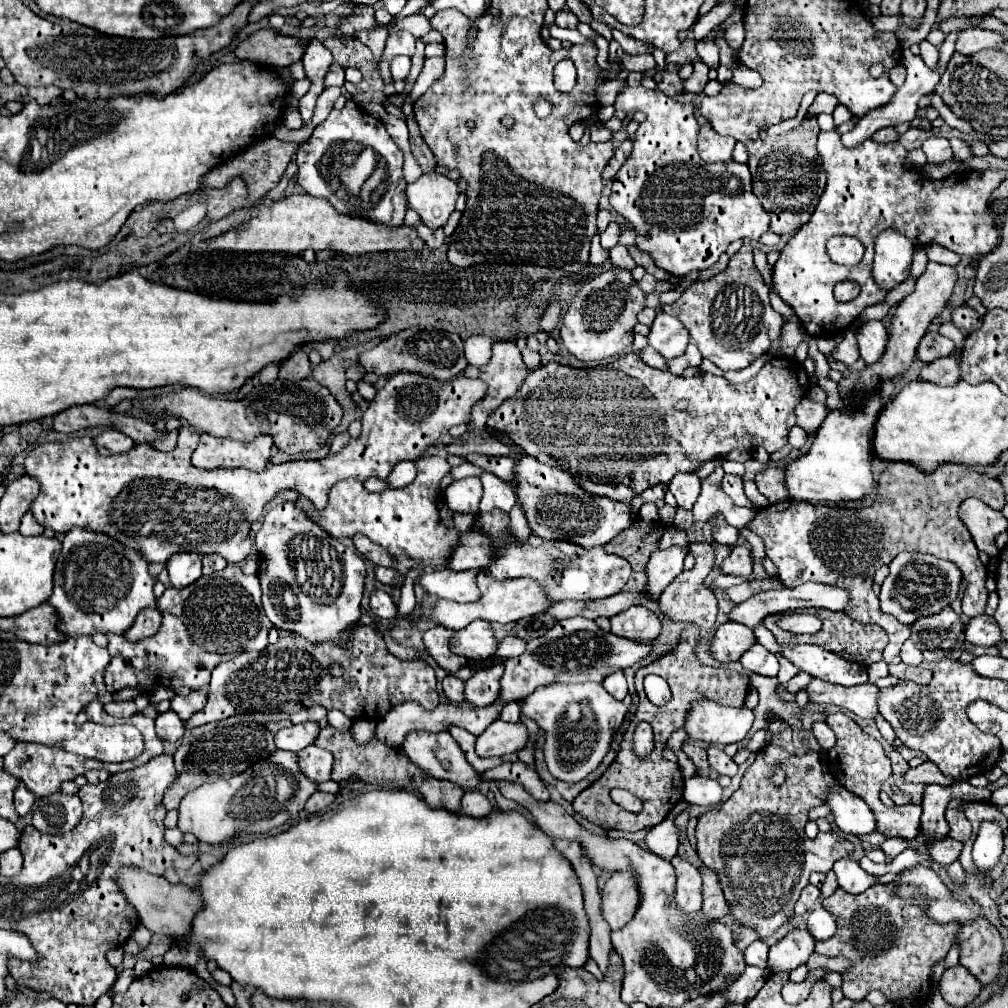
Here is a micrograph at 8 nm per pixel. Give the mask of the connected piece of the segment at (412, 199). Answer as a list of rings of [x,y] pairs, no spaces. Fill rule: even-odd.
[[[436,172],[422,174],[406,188],[408,206],[416,210],[428,228],[440,228],[454,212],[458,184]]]

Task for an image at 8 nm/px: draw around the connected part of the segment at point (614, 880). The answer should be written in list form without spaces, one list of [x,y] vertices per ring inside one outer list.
[[[612,874],[600,892],[602,916],[612,930],[622,928],[632,920],[638,906],[638,890],[630,874]]]

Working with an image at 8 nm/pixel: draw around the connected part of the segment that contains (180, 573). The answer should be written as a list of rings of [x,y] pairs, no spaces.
[[[182,552],[172,556],[166,568],[174,588],[186,588],[188,584],[196,582],[202,576],[202,562],[200,556],[194,552]]]

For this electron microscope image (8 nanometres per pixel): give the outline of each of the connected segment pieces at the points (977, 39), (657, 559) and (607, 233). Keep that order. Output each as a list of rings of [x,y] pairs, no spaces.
[[[968,28],[968,30],[958,32],[956,52],[970,56],[984,48],[1000,48],[1004,40],[1006,38],[998,32],[990,32],[990,30],[982,30],[982,28]]]
[[[670,546],[668,550],[654,550],[650,556],[650,562],[646,566],[648,584],[646,590],[656,600],[664,592],[664,588],[684,570],[684,558],[688,554],[688,548],[682,546]]]
[[[610,222],[608,224],[608,228],[602,232],[602,248],[612,248],[612,246],[616,246],[618,244],[618,238],[620,238],[620,224],[618,222]]]

